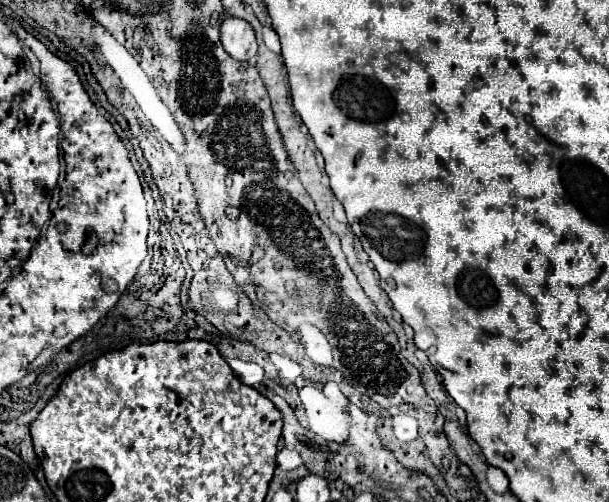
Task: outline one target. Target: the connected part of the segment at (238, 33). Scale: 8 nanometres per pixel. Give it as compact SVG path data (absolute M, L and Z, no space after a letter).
M225 18L221 24L221 44L229 56L247 62L257 54L257 40L253 28L239 18Z

